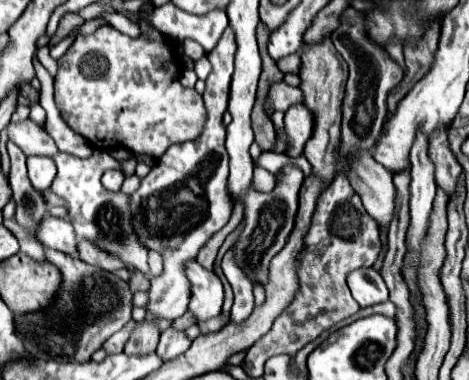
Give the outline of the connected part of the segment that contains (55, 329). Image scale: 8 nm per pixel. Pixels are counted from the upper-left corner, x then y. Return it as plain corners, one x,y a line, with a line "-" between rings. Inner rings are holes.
82,240
78,244
78,258
50,248
46,248
44,252
46,252
46,260
56,264
62,272
64,280
60,294
50,308
26,316
16,316
16,334
24,342
26,350
40,360
86,362
102,346
104,340
108,340
114,332
118,332
122,326
126,326
132,320
134,294
130,292
128,282
112,274
128,266
120,262
118,256
98,248
88,240

